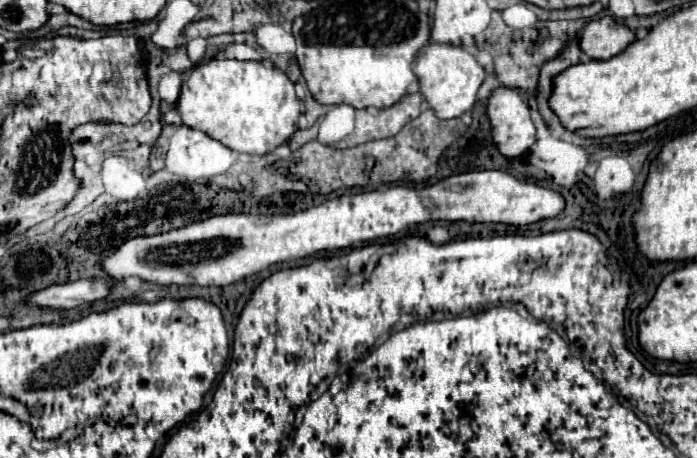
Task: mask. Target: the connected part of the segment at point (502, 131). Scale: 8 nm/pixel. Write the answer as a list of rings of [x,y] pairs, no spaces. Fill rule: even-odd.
[[[498,87],[488,97],[486,113],[490,119],[490,127],[492,127],[492,139],[498,145],[500,153],[506,159],[522,159],[528,153],[528,149],[532,147],[532,143],[536,141],[536,127],[534,127],[532,117],[530,117],[530,107],[522,99],[522,95],[516,89]]]

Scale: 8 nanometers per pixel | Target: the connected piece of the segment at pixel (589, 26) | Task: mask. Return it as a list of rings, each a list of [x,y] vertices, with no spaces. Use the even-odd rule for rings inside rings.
[[[600,17],[586,23],[580,33],[580,49],[588,59],[612,59],[634,41],[634,31],[612,17]]]

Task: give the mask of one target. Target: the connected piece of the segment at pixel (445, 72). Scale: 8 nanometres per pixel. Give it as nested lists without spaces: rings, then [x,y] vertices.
[[[428,43],[416,57],[414,75],[420,81],[420,93],[440,119],[456,119],[470,111],[476,103],[476,93],[486,79],[486,71],[472,53],[464,51],[462,47],[442,45],[442,43]]]

